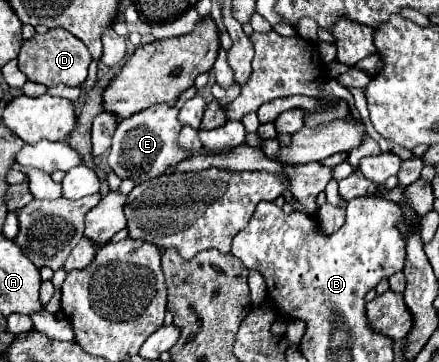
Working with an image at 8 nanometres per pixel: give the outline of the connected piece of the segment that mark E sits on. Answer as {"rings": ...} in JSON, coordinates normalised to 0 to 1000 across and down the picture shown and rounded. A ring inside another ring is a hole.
{"rings":[[[349,290],[303,323],[289,323],[267,345],[257,367],[257,401],[244,434],[244,456],[267,489],[298,494],[308,506],[326,506],[349,489],[362,489],[380,467],[399,461],[403,450],[453,428],[440,417],[417,417],[417,406],[408,406],[408,390],[403,390],[408,356],[412,356],[412,340],[403,329],[403,296]]]}

